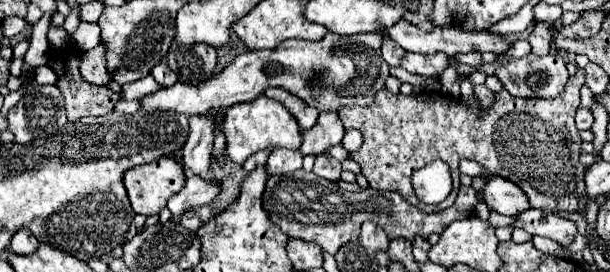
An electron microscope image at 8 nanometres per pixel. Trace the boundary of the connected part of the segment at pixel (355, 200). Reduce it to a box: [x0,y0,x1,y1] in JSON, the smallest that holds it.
[262,169,474,253]

